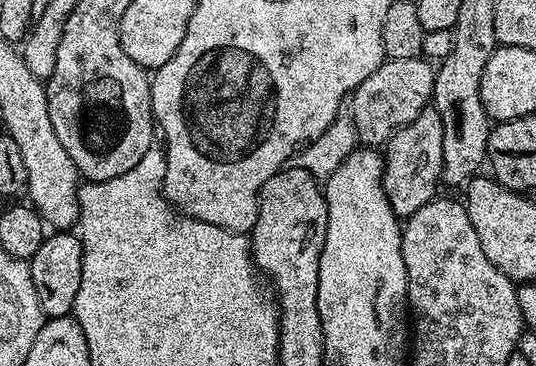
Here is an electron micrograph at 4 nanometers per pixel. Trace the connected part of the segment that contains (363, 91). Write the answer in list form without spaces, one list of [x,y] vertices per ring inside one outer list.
[[[424,57],[385,61],[351,95],[351,119],[360,141],[369,148],[381,148],[399,128],[411,124],[419,112],[433,101],[435,70]]]

